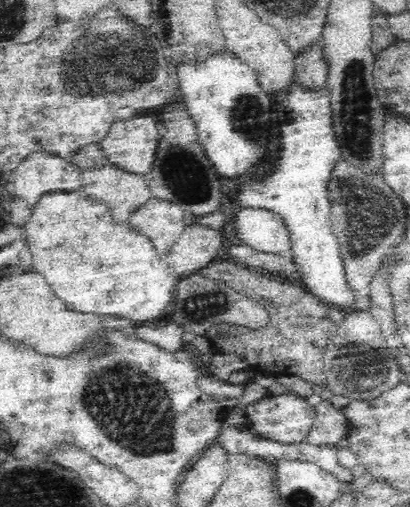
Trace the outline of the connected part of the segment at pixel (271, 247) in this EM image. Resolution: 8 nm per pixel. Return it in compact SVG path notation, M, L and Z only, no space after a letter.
M240 207L233 224L239 243L256 251L281 254L289 253L291 243L283 219L262 208Z

